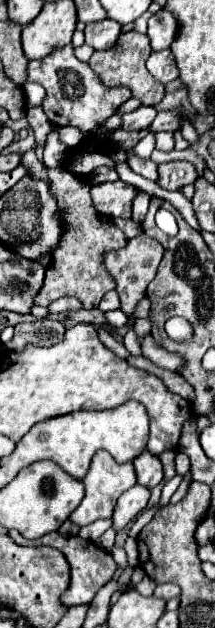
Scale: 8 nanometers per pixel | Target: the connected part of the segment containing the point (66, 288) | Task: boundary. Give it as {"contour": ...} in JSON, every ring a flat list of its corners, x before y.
{"contour":[[30,150,26,152,24,166,30,168,32,178,48,178,54,196,58,198,58,206,62,212,62,218,66,222,66,232,62,236,62,242,58,250,52,254,52,260,46,268,46,278,40,288,40,292,34,298,36,306,48,306,50,302,62,298,62,296,74,296,82,302,82,308,92,310,98,308,102,296,108,290,116,288,114,278,110,278,110,272,104,266,104,254,124,248,128,244,128,238,124,232,106,216,98,214,96,208,92,208,92,198,90,198,90,182,86,178,78,178,64,168,46,168,38,158,36,152]]}

